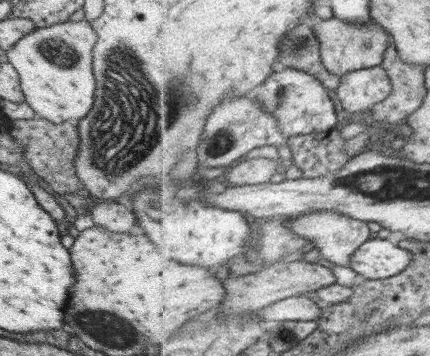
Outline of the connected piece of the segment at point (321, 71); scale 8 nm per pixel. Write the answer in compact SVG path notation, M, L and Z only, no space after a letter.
M301 23L285 40L280 55L281 63L289 68L301 68L311 72L326 85L326 88L339 89L342 76L331 72L322 57L322 42L315 27Z

